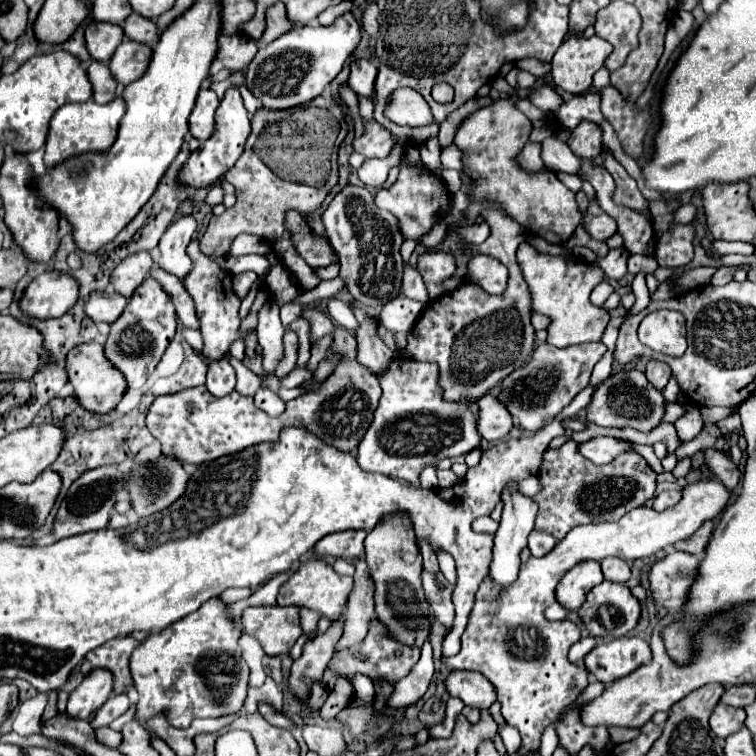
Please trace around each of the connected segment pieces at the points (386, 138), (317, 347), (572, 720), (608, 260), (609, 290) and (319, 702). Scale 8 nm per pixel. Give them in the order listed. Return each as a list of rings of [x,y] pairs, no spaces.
[[[372,119],[362,121],[364,121],[364,135],[354,139],[352,143],[354,151],[362,153],[364,157],[378,157],[378,159],[388,157],[394,147],[394,137],[386,129],[382,129],[376,121]]]
[[[326,335],[326,337],[322,337],[320,341],[316,341],[316,343],[314,343],[314,347],[312,347],[312,357],[310,357],[310,363],[306,365],[310,371],[314,371],[314,369],[318,367],[318,363],[324,359],[324,355],[326,355],[326,351],[328,351],[330,343],[332,343],[332,337],[330,337],[330,335]]]
[[[578,707],[568,711],[558,725],[558,737],[562,747],[570,751],[570,755],[576,755],[586,743],[590,743],[594,749],[602,749],[608,741],[608,729],[590,729],[584,727],[582,721],[578,721]]]
[[[620,247],[620,249],[612,249],[608,251],[606,257],[600,257],[598,259],[598,267],[604,271],[604,275],[608,279],[622,279],[626,275],[626,263],[628,263],[628,249],[626,247]]]
[[[604,280],[592,291],[590,300],[594,305],[602,306],[613,292],[614,289],[612,286],[608,283],[608,281]]]
[[[314,685],[312,687],[312,709],[320,709],[322,705],[324,705],[324,701],[326,701],[326,697],[328,697],[328,689],[324,687],[324,685]]]

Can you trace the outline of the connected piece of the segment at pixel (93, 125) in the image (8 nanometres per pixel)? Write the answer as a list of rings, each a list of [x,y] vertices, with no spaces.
[[[120,93],[116,95],[114,101],[110,101],[106,105],[98,105],[92,99],[86,103],[62,105],[50,121],[44,163],[50,167],[50,165],[56,165],[58,161],[64,161],[78,153],[84,153],[84,151],[106,151],[110,147],[110,143],[114,143],[114,139],[116,139],[118,123],[124,115],[124,109],[126,109],[126,105],[124,105],[124,99]]]

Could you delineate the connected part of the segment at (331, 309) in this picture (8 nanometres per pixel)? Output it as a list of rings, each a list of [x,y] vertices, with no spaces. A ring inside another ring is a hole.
[[[337,298],[329,299],[327,313],[335,324],[342,326],[349,331],[355,331],[358,327],[357,320],[355,319],[351,308]]]

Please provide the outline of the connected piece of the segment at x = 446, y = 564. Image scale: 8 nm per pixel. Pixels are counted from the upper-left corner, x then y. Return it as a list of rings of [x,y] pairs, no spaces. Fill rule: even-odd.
[[[442,550],[436,551],[436,557],[440,565],[440,570],[449,583],[454,587],[457,582],[457,575],[453,558]]]

